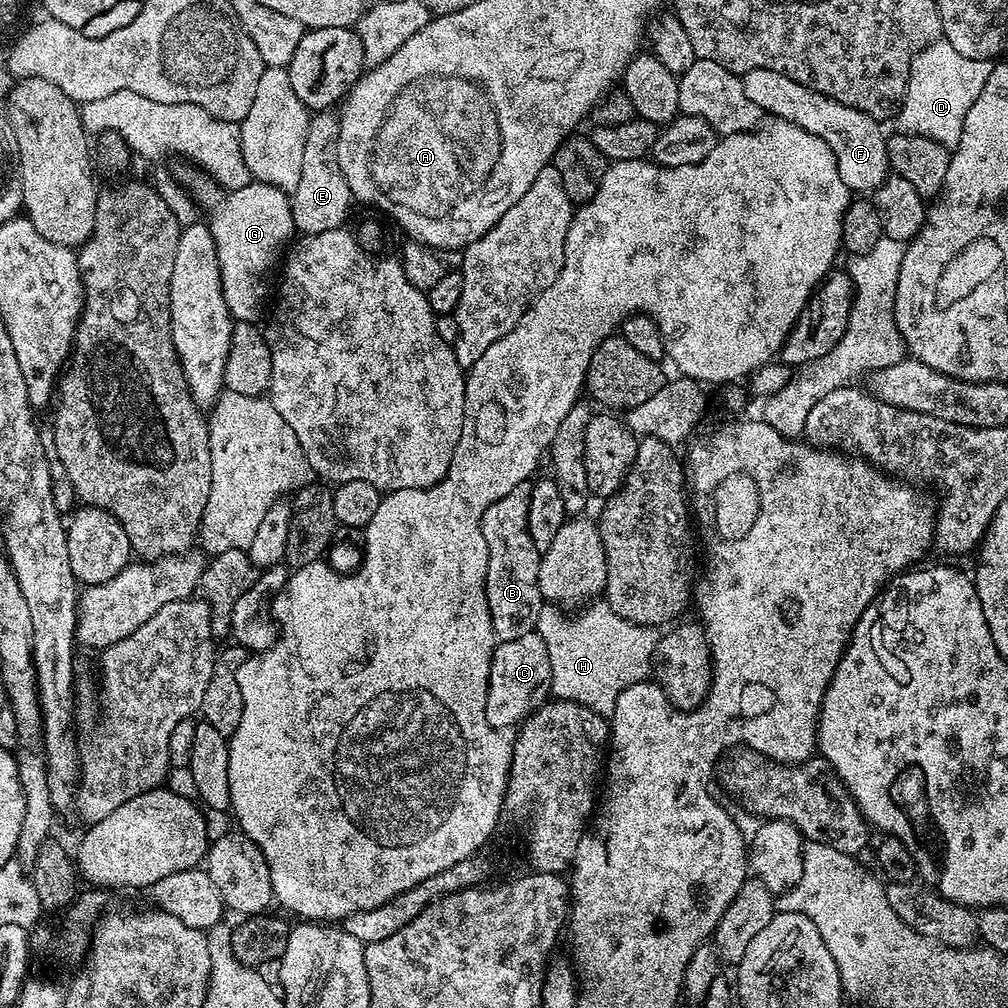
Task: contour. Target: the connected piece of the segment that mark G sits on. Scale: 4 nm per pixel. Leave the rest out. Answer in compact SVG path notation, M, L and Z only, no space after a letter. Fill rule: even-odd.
M192 180L186 188L195 197L195 203L208 211L206 223L220 263L222 298L226 298L233 321L256 324L264 312L268 295L269 300L273 295L274 273L294 236L289 193L255 182L225 192L211 192L204 188L202 181Z

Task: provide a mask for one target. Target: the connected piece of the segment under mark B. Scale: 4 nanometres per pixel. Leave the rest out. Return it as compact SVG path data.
M519 484L510 494L504 498L498 498L494 506L482 514L482 538L486 538L486 550L488 551L488 569L486 570L486 602L490 606L490 622L497 641L510 638L522 638L522 634L530 634L536 630L538 614L546 603L538 586L538 570L540 569L541 553L530 542L530 530L526 522L528 513L528 484Z

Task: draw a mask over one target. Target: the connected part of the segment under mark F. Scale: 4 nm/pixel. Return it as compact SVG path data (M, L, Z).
M750 70L743 73L746 98L760 108L761 113L769 117L794 122L810 134L822 138L826 146L836 155L838 174L842 182L856 194L875 193L876 187L890 174L888 155L886 154L886 132L883 132L881 121L862 110L842 106L834 98L826 98L798 82L778 74L778 70Z

